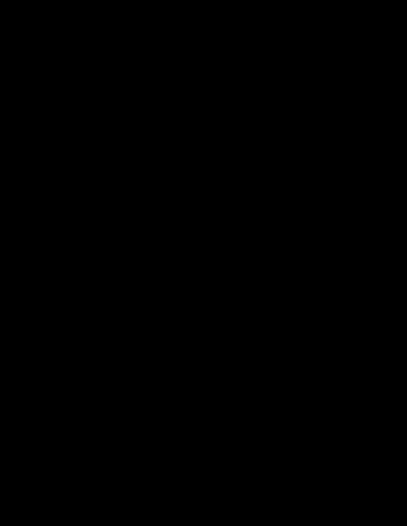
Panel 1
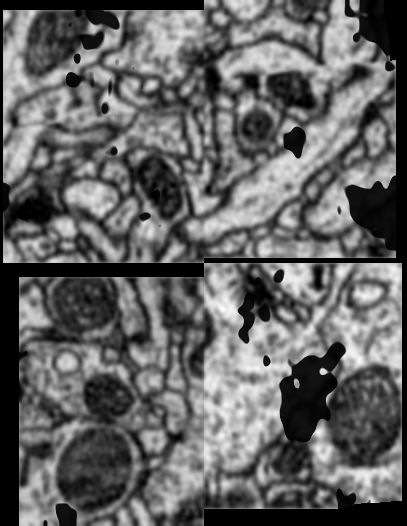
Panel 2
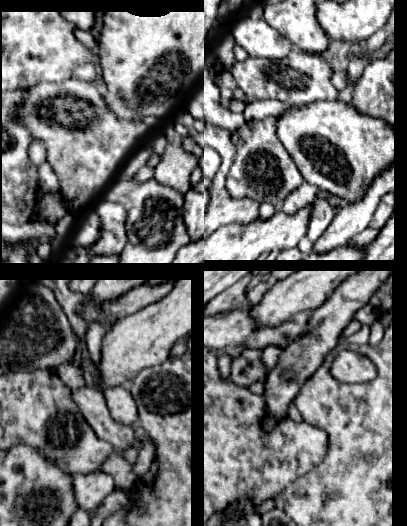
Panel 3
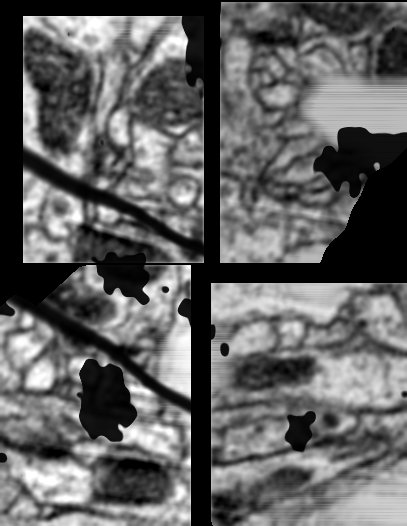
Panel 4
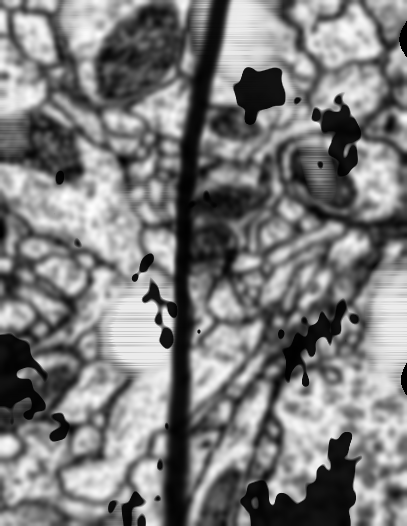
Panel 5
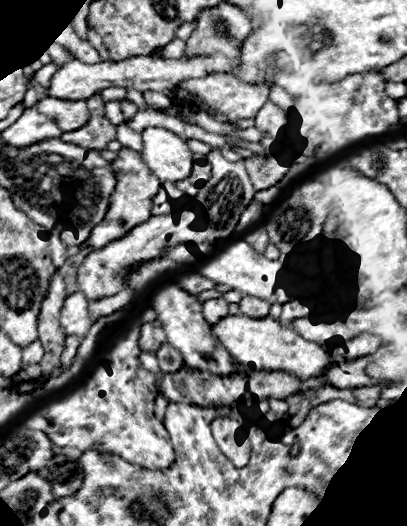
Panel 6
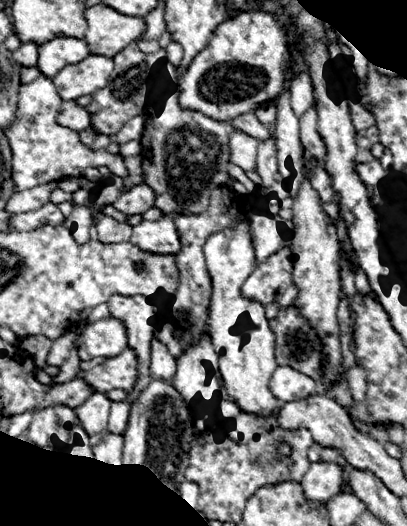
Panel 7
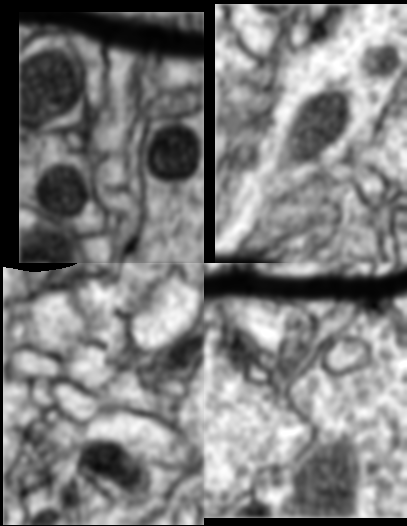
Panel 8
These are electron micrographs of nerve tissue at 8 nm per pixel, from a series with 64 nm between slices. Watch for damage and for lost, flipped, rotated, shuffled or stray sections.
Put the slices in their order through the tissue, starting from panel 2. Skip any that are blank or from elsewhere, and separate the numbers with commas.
2, 8, 6, 3, 7, 5, 4

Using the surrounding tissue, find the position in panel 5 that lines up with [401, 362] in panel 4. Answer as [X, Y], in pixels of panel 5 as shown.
[216, 333]

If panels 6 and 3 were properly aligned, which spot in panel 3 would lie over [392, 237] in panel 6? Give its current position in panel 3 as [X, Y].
[357, 124]

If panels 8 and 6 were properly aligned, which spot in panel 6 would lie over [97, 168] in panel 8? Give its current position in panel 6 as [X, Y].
[56, 295]

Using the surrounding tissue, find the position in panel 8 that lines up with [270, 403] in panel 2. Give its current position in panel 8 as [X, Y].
[235, 463]

